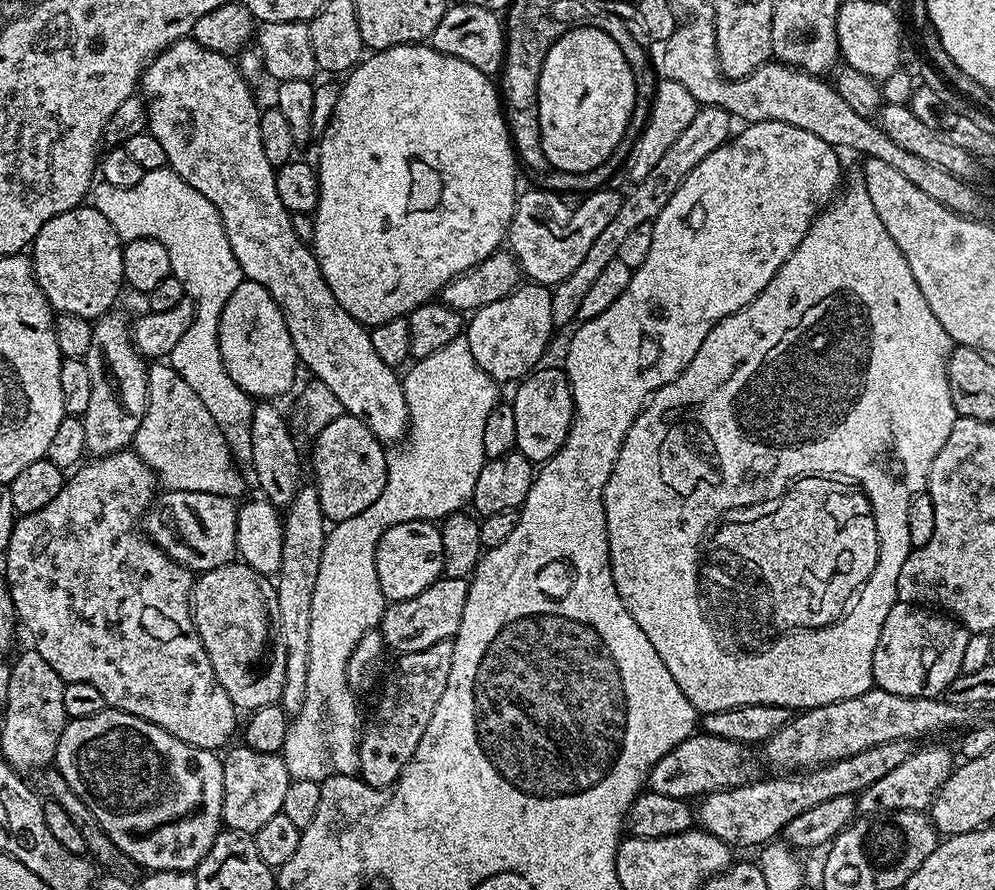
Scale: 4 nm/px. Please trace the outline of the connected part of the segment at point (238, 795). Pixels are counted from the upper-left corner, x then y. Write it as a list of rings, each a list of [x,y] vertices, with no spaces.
[[[237,746],[232,753],[222,760],[224,766],[224,801],[222,802],[223,823],[233,832],[255,834],[283,810],[283,802],[290,781],[284,765],[283,755],[258,754]]]

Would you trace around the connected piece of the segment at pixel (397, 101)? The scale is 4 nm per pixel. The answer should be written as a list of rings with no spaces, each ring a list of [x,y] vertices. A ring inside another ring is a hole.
[[[427,43],[419,44],[403,44],[402,46],[394,46],[393,48],[381,48],[373,51],[371,55],[360,61],[351,72],[347,73],[345,84],[340,88],[340,97],[338,98],[338,106],[334,106],[334,114],[332,122],[326,126],[326,130],[322,134],[324,140],[320,144],[320,164],[318,163],[318,173],[320,181],[320,193],[318,194],[317,206],[314,211],[314,234],[311,243],[314,245],[316,261],[322,270],[322,274],[326,278],[326,282],[330,286],[330,290],[334,294],[334,298],[338,298],[338,302],[342,306],[342,310],[346,310],[360,324],[365,326],[375,326],[382,322],[390,322],[407,317],[418,306],[429,303],[433,298],[439,297],[440,291],[448,285],[448,283],[458,274],[462,274],[466,270],[473,268],[478,262],[485,260],[487,256],[493,256],[494,253],[505,243],[508,227],[512,221],[512,215],[516,209],[516,198],[518,195],[518,187],[516,188],[516,168],[518,169],[518,157],[512,147],[512,138],[508,135],[508,122],[504,118],[504,109],[502,107],[502,97],[495,83],[489,82],[490,77],[482,70],[474,70],[474,66],[470,66],[470,62],[462,62],[453,56],[442,54],[438,49],[429,46]]]

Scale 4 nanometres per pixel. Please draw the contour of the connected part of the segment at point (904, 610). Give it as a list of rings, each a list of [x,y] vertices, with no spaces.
[[[897,603],[890,610],[890,614],[886,614],[886,622],[882,622],[882,634],[878,634],[878,646],[874,646],[874,658],[870,661],[872,669],[872,679],[875,687],[886,690],[890,694],[898,694],[899,696],[934,696],[939,697],[941,694],[947,693],[948,687],[954,682],[954,678],[961,673],[962,653],[966,651],[966,642],[970,633],[963,624],[955,619],[949,618],[947,615],[941,614],[936,610],[929,610],[927,607],[919,604],[902,604]]]

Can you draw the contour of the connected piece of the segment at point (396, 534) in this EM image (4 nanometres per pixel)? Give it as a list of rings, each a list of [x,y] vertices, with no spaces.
[[[411,520],[398,526],[390,526],[376,547],[378,582],[382,586],[385,601],[395,602],[422,594],[434,581],[441,579],[444,570],[442,534],[430,520]]]

